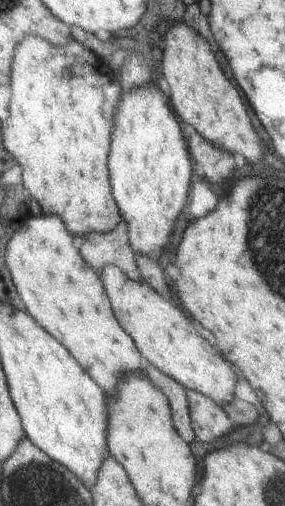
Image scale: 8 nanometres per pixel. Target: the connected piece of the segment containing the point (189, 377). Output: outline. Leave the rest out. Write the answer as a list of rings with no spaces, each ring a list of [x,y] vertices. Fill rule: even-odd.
[[[104,265],[101,275],[110,300],[113,301],[114,316],[133,337],[145,363],[150,363],[160,372],[169,375],[185,389],[209,396],[219,405],[232,402],[236,374],[172,302],[164,300],[158,291],[152,290],[143,281],[132,280],[116,265]]]

